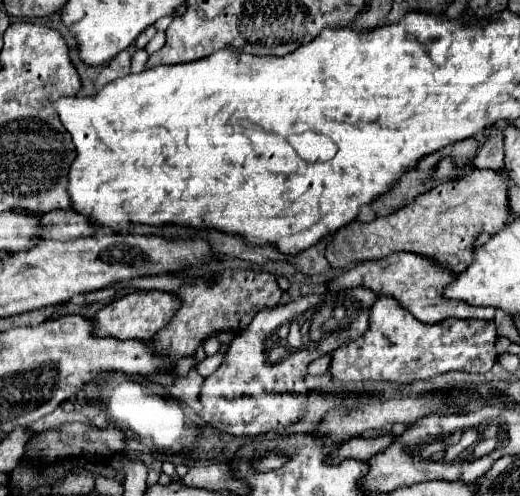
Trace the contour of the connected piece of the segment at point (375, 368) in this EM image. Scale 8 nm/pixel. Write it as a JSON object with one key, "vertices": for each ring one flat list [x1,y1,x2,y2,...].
{"vertices":[[378,299,370,307,368,331,358,339,352,339,332,351,330,375,338,383,350,381,412,383,448,371,488,373,498,359,494,341,496,341,494,321,446,319,446,323,426,327,424,323,418,323,410,313,402,311,398,303,390,303,390,299]]}

